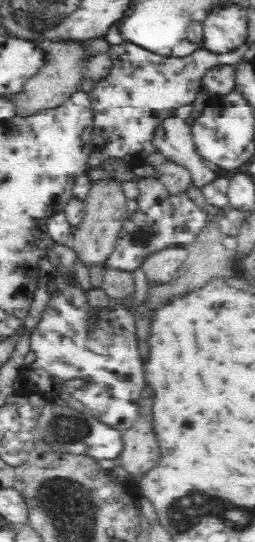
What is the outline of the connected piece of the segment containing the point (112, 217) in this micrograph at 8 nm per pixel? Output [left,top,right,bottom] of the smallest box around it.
[70,174,129,267]

